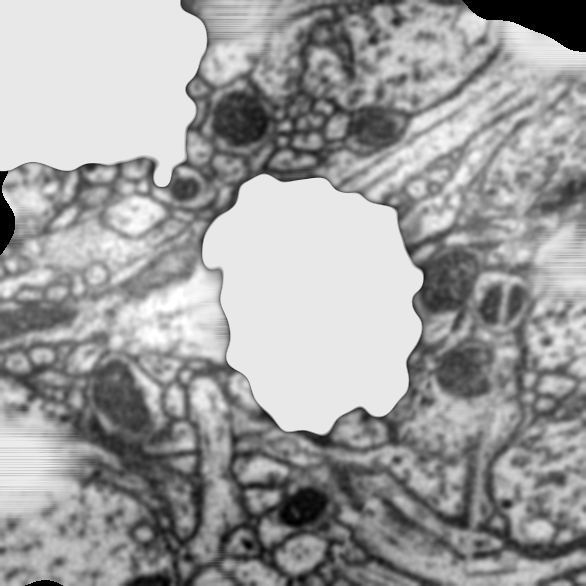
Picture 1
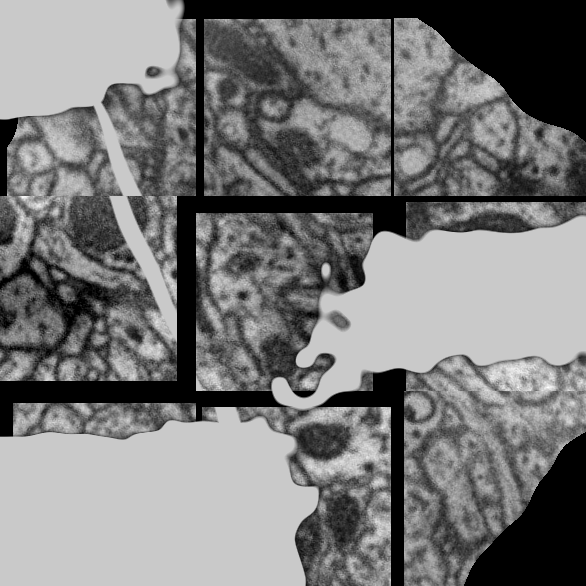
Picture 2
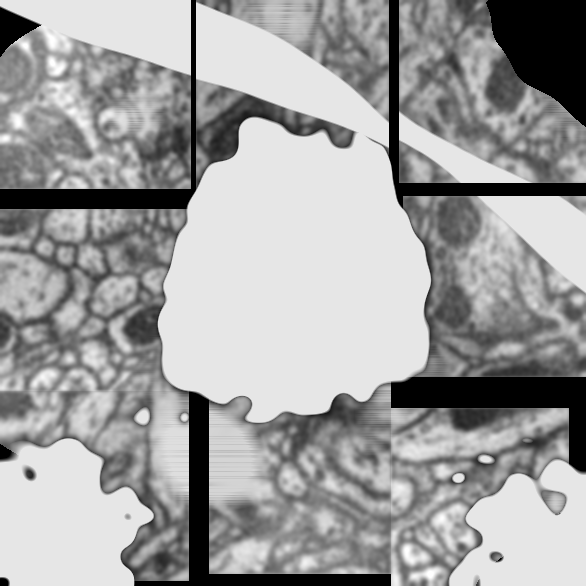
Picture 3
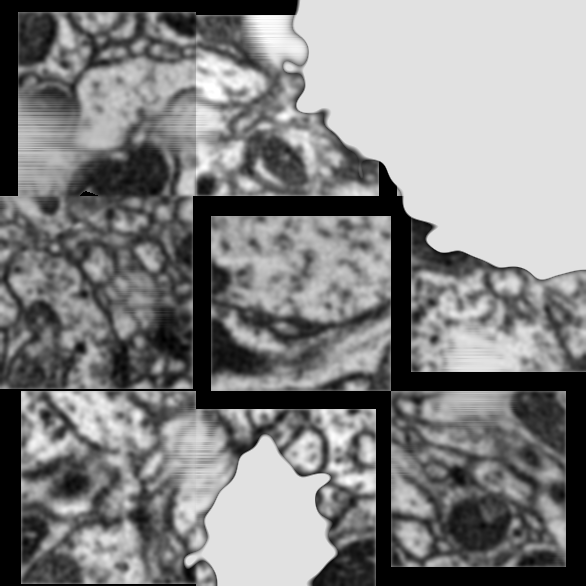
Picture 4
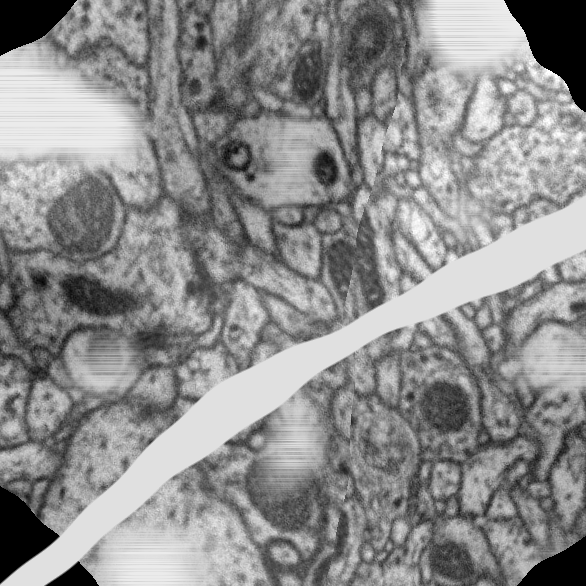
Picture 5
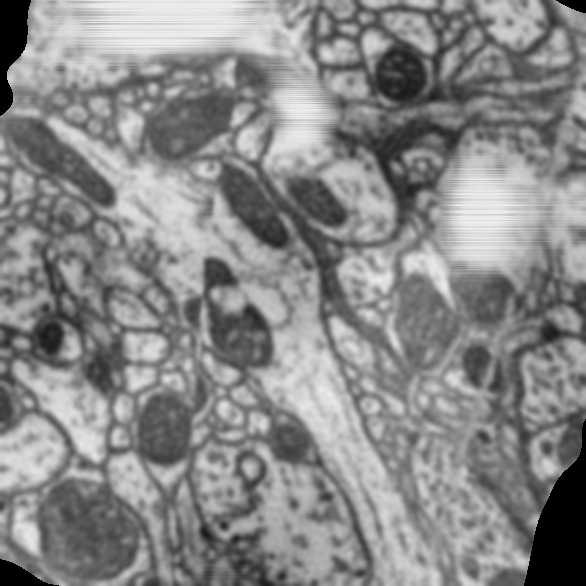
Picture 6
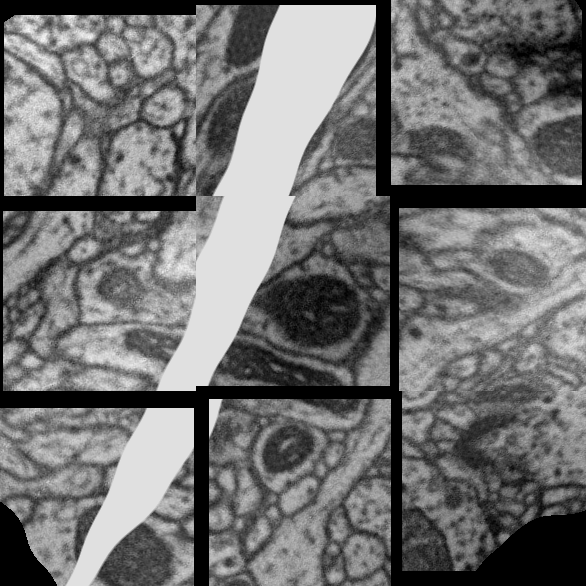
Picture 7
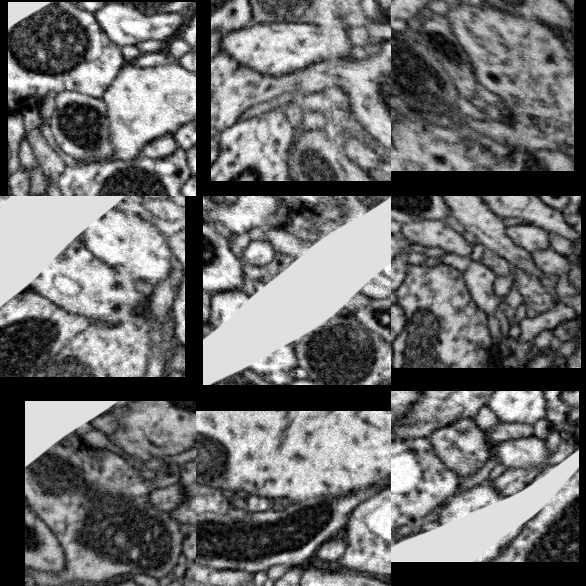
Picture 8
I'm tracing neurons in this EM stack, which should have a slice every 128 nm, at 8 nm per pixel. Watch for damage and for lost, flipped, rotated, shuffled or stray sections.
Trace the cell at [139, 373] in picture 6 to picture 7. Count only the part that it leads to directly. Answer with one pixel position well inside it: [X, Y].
[304, 491]

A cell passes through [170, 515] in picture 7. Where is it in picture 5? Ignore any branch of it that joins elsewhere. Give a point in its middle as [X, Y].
[483, 471]

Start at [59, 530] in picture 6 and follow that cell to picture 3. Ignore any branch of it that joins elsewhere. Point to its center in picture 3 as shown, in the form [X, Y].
[12, 172]

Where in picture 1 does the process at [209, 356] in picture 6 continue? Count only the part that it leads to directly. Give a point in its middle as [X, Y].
[286, 159]

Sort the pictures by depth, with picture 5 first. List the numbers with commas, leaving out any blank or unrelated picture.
5, 2, 8, 4, 7, 3, 1, 6

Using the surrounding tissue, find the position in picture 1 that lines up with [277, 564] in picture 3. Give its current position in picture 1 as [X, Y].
[95, 445]

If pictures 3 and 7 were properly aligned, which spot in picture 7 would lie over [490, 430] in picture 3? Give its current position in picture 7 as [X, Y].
[230, 26]

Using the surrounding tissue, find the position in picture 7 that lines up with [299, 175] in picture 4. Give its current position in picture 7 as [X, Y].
[561, 279]

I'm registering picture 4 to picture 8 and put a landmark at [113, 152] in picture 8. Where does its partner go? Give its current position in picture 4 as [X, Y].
[85, 142]

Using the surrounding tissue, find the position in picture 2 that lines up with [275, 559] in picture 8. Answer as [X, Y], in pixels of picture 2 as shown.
[232, 75]

